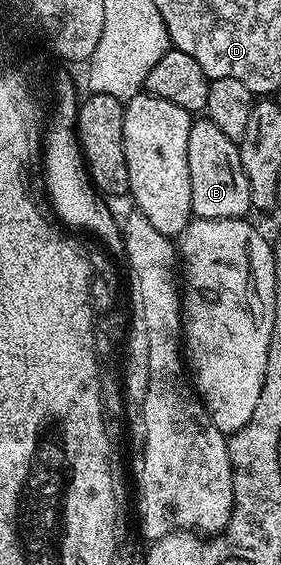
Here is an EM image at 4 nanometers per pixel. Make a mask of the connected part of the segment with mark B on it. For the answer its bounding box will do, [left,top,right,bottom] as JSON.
[188,116,251,220]

